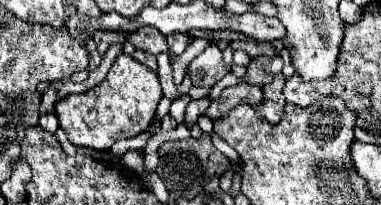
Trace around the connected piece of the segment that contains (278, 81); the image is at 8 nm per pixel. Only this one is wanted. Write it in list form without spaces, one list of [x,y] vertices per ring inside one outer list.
[[[276,74],[274,80],[264,86],[264,102],[256,106],[258,116],[266,118],[270,124],[276,124],[284,116],[284,104],[286,104],[282,94],[284,82],[286,82],[284,74]]]

